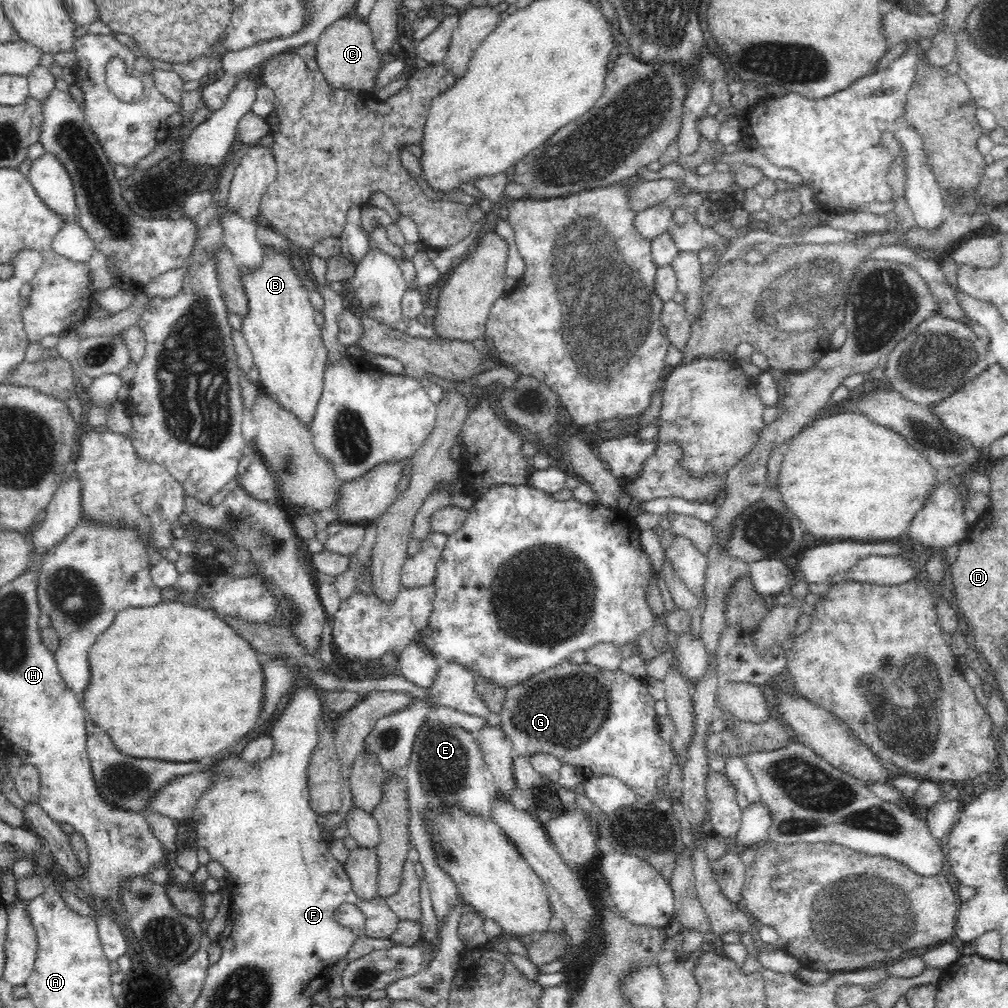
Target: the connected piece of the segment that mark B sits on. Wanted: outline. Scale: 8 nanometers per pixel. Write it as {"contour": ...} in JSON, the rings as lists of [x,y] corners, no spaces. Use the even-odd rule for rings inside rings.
{"contour":[[[273,246],[264,247],[262,264],[256,270],[246,270],[242,274],[244,291],[248,297],[248,314],[242,318],[240,328],[249,349],[254,356],[254,365],[260,372],[259,387],[274,397],[304,424],[310,426],[317,410],[325,382],[328,351],[322,342],[321,328],[315,321],[315,310],[308,299],[310,287],[306,283],[303,272],[293,259]]]}

